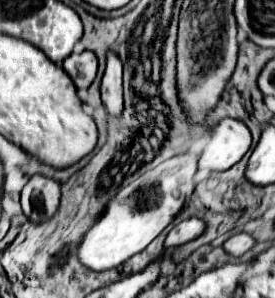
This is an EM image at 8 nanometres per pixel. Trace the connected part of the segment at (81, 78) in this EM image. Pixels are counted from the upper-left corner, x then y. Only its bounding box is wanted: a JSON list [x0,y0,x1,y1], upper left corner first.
[63,51,99,89]

